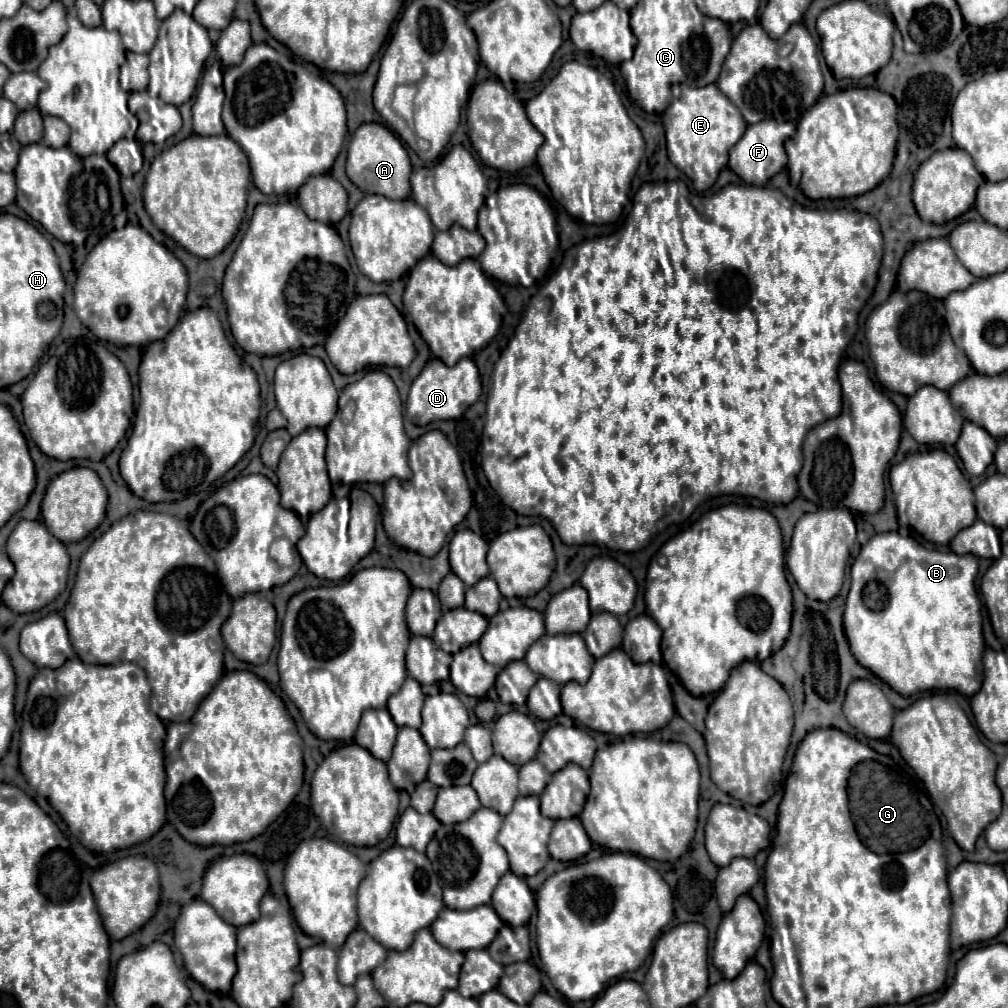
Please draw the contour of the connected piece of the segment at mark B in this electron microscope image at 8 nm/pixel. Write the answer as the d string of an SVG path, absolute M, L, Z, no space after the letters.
M884 532L872 536L870 542L862 546L850 574L852 586L844 610L844 634L848 636L852 654L864 668L874 672L900 696L931 690L958 690L972 696L980 690L985 643L980 616L982 604L976 592L976 556L930 550L914 538L904 538L898 532Z

